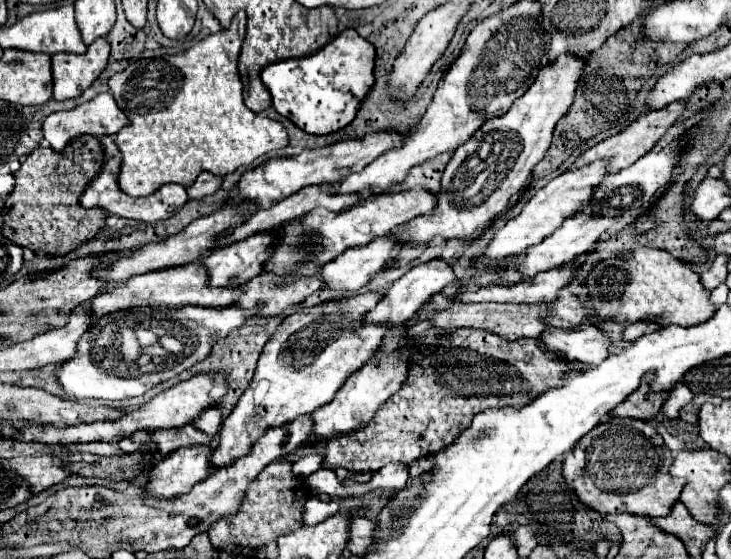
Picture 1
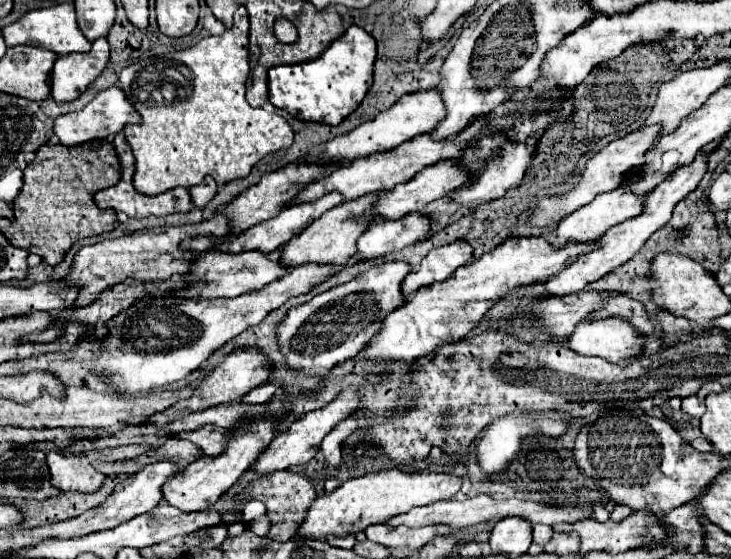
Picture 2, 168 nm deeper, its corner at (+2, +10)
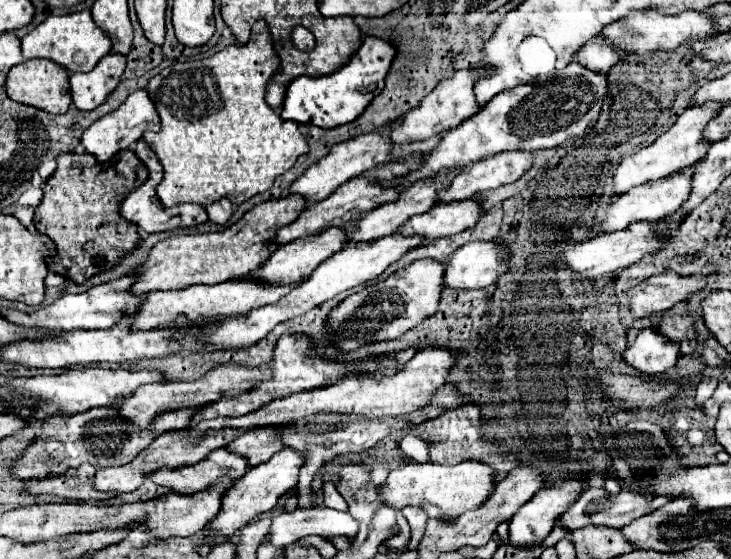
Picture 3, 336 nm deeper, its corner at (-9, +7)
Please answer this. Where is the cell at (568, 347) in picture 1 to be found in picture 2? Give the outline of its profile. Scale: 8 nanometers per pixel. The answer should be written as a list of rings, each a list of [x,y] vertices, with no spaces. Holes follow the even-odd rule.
[[[617,317],[579,323],[563,345],[579,355],[597,355],[607,361],[641,355],[641,337],[637,329]]]

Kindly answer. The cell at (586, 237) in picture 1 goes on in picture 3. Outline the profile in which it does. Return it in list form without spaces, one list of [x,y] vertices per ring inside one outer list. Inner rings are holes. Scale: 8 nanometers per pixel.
[[[692,166],[690,168],[682,168],[680,172],[676,172],[672,176],[666,176],[666,178],[660,178],[660,180],[648,182],[644,186],[630,188],[628,192],[616,196],[612,200],[612,204],[606,208],[606,220],[600,224],[602,232],[624,230],[630,224],[640,222],[640,220],[658,222],[658,220],[664,220],[666,216],[674,214],[680,208],[680,204],[684,204],[684,200],[688,200],[688,192],[692,190],[692,176],[694,176],[694,168]]]

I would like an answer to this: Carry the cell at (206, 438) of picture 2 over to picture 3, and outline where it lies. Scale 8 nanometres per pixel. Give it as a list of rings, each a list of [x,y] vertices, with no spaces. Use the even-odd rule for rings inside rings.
[[[260,428],[260,430],[246,432],[240,438],[236,438],[228,446],[228,450],[246,456],[248,466],[258,466],[258,464],[266,462],[268,458],[272,458],[276,452],[284,450],[284,444],[276,430],[268,432],[268,428]]]

